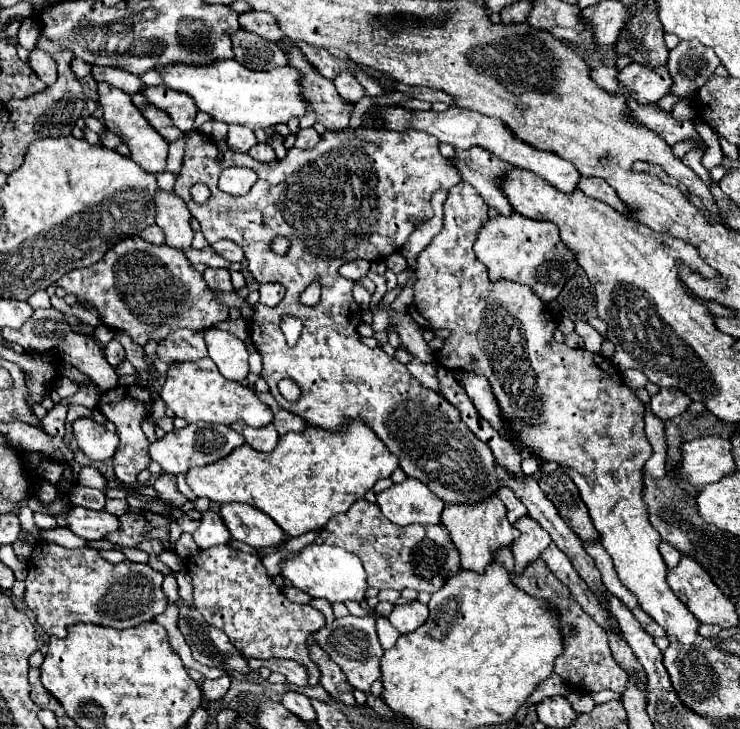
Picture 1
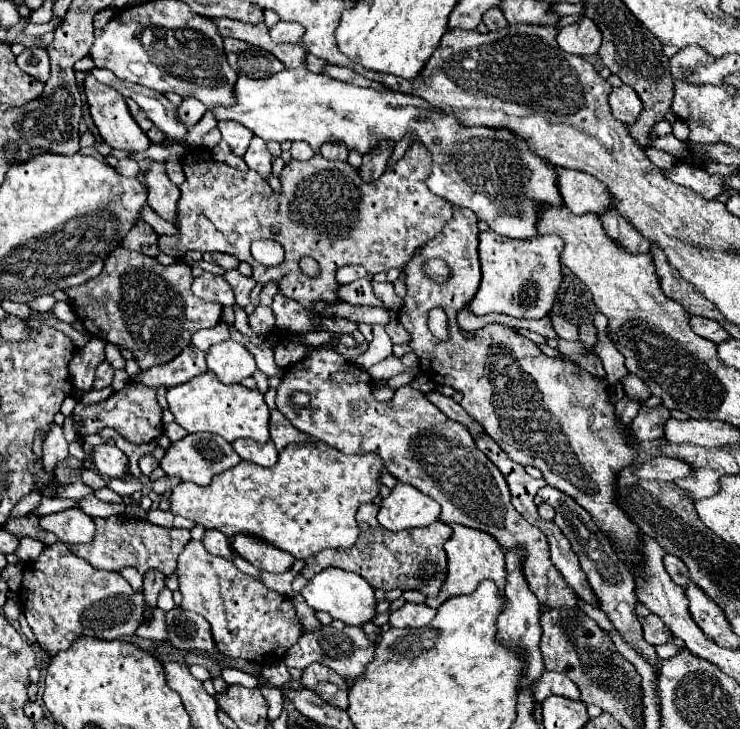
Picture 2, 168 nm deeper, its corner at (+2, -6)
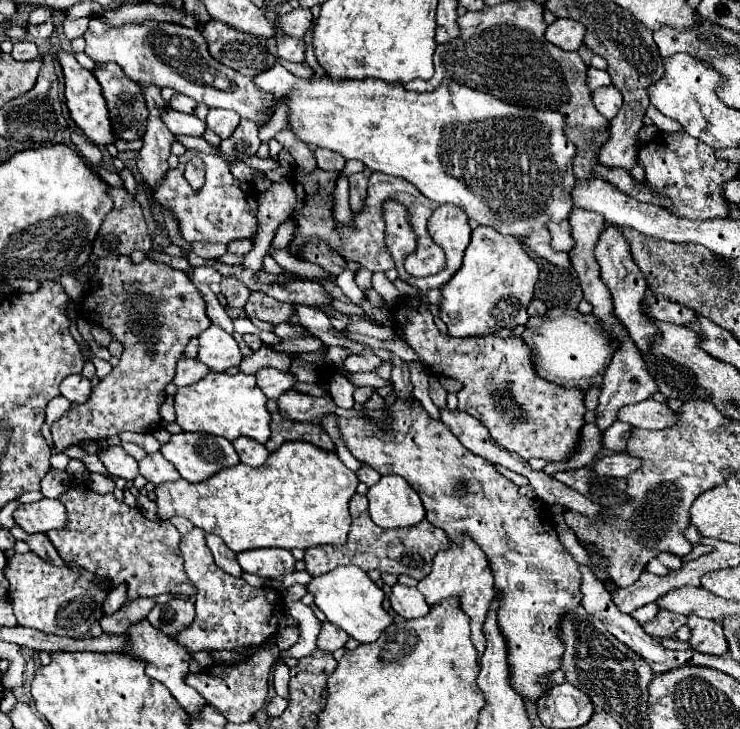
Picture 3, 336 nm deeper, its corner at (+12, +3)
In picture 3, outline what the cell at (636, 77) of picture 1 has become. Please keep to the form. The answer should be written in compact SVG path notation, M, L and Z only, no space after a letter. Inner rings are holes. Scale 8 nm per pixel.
M612 84L598 88L598 90L594 92L594 106L596 106L596 110L598 110L604 118L612 120L612 118L618 114L620 106L622 106L622 96L620 96L618 88L612 86Z

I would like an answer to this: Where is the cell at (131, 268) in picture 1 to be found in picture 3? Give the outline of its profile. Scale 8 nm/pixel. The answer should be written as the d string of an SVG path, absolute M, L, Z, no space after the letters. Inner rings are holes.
M130 256L94 258L94 272L92 272L92 276L90 276L88 282L90 282L90 286L88 286L88 290L84 292L84 298L82 298L82 304L80 304L80 316L86 318L86 320L90 320L94 326L98 324L98 326L106 328L106 330L110 332L110 336L112 336L114 340L118 340L118 342L124 346L124 352L122 352L122 356L120 356L120 364L118 364L104 380L100 380L100 382L92 388L92 396L88 396L88 400L82 402L82 404L72 402L70 410L68 410L62 418L58 418L58 420L52 424L52 440L54 440L54 446L58 448L58 452L64 452L64 448L70 446L70 444L80 444L80 442L90 440L90 438L108 438L108 436L120 434L120 432L124 432L124 430L128 430L128 432L152 432L152 430L156 430L156 428L160 426L160 422L162 422L162 418L160 418L160 414L158 414L158 408L160 408L160 404L164 402L164 386L174 378L174 368L176 368L178 358L184 354L184 348L186 348L188 340L194 338L194 336L198 336L200 332L204 332L204 328L208 328L208 326L212 324L210 318L206 316L206 300L204 300L204 296L200 294L200 290L190 282L188 274L186 274L186 272L180 272L180 270L174 270L174 268L170 268L170 266L164 264L164 262L156 262L156 260L146 258L144 262L134 264Z

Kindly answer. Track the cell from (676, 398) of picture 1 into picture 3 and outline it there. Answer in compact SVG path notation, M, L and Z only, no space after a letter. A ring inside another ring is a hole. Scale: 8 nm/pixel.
M616 420L608 430L604 430L604 446L610 450L616 450L616 452L624 450L628 444L630 432L632 432L632 426L628 422Z

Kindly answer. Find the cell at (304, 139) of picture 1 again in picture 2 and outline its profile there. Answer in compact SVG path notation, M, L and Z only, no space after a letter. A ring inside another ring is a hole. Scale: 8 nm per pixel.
M304 141L294 143L294 145L292 145L292 149L290 149L290 153L292 153L292 157L294 157L294 159L298 159L298 161L306 161L306 159L310 159L310 157L314 155L314 151L310 149L310 145L306 145Z

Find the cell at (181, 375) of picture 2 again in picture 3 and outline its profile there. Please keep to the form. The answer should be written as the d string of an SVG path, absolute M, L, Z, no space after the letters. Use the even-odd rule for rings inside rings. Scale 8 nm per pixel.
M182 356L176 364L176 374L174 374L174 384L176 386L188 386L194 384L194 380L202 378L208 372L208 366L204 366L204 362L200 362L198 358L188 358Z

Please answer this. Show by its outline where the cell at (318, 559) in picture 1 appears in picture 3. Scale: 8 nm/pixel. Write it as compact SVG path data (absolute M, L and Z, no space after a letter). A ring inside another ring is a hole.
M340 566L332 572L314 576L306 590L314 596L314 604L324 612L326 620L348 632L358 642L372 642L392 622L392 616L382 608L384 592L358 566Z

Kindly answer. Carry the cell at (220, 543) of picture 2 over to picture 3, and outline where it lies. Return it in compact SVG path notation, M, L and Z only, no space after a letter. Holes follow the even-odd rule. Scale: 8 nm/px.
M206 534L206 542L208 542L208 548L212 550L214 554L214 562L228 574L232 576L240 576L242 574L242 568L240 564L236 562L236 556L234 552L224 544L224 540L220 540L220 536L214 536L214 534Z

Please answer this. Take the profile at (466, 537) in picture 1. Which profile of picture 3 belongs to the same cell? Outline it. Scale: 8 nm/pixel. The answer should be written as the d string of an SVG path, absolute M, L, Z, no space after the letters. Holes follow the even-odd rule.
M464 536L460 544L450 542L448 550L440 550L434 556L434 566L432 572L418 582L418 590L422 592L422 596L426 598L426 602L432 606L448 596L460 596L460 608L470 616L470 626L472 626L472 642L478 650L478 658L484 652L484 634L482 634L482 624L486 620L486 612L488 606L494 598L494 578L492 578L492 570L488 564L488 558L484 556L482 548L478 548L478 544L470 538Z

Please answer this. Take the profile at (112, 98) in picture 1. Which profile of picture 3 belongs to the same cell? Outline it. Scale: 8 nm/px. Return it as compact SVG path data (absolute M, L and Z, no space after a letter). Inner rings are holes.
M58 52L58 60L62 64L62 70L64 70L64 82L66 82L66 106L70 110L70 116L72 120L84 130L84 134L98 146L106 146L106 144L112 144L116 140L116 134L114 134L114 128L112 128L112 122L110 122L110 116L108 116L108 104L104 100L104 94L102 94L102 88L98 84L98 80L94 78L92 72L80 68L80 64L76 62L76 58L68 52Z

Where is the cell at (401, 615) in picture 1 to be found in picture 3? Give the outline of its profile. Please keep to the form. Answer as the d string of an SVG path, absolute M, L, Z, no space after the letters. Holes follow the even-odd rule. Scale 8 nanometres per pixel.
M402 584L392 586L390 604L392 604L392 610L402 618L420 618L420 616L426 616L430 610L424 596L420 596L418 588L408 588Z

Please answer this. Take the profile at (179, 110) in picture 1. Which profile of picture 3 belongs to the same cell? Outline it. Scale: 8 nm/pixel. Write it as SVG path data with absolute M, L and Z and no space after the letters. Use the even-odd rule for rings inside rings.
M174 94L172 100L170 100L170 106L178 112L186 112L186 114L194 114L194 108L196 108L196 102L184 94Z

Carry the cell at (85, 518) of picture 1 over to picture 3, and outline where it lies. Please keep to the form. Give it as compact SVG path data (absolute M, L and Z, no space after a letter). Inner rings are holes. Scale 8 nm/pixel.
M40 500L32 504L22 504L14 512L14 522L34 534L34 532L48 532L54 528L64 528L68 522L68 512L60 500Z

